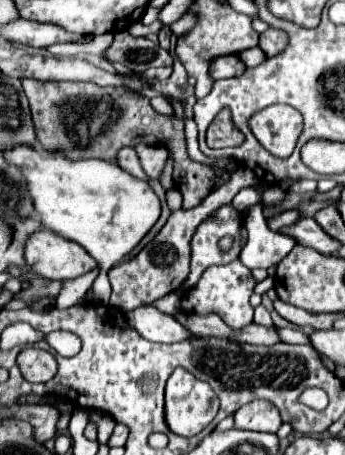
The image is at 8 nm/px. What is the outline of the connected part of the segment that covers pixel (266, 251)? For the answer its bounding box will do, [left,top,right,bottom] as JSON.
[239,204,297,270]

